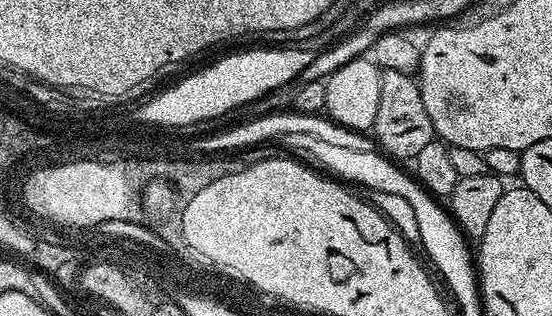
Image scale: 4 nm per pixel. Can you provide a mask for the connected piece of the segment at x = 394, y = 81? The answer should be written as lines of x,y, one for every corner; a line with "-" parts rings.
381,70
378,88
378,116
372,125
375,141
385,155
393,159
414,160
426,144
434,140
430,116
426,116
426,104
422,104
419,81
411,74

